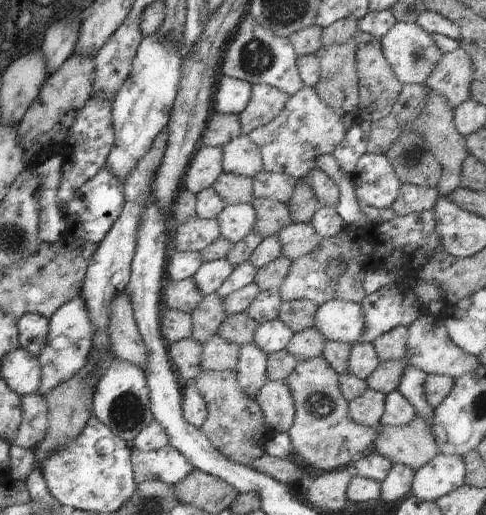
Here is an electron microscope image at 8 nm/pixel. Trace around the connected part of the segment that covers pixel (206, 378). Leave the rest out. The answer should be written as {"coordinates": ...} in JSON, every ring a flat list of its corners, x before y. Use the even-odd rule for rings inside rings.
{"coordinates":[[202,371,193,380,199,394,204,398,207,405,208,417,201,425,200,431,204,437,224,457,242,465,250,465,252,460,261,458,266,454,264,443,266,439,267,423,262,410,256,403,255,398,247,396,239,386,238,374,233,371]]}

